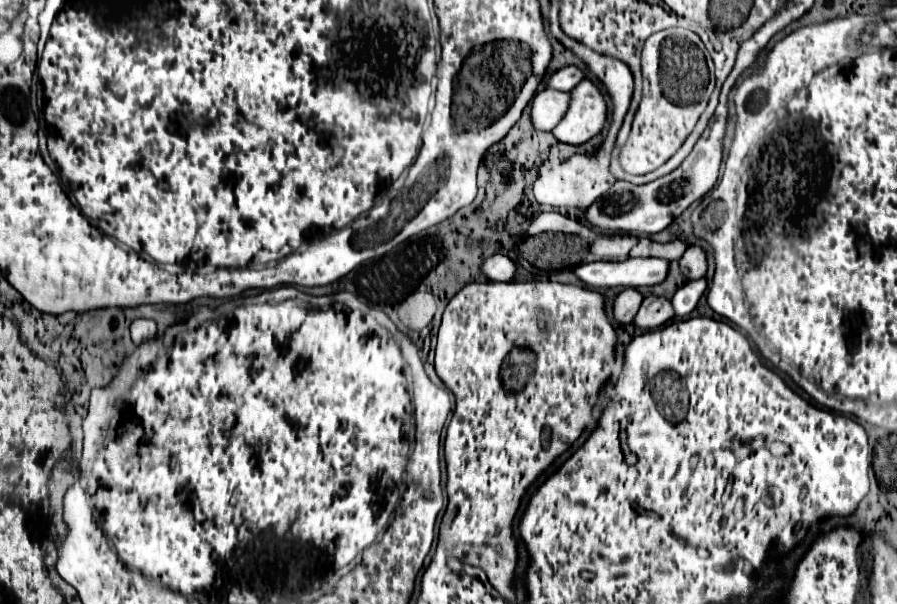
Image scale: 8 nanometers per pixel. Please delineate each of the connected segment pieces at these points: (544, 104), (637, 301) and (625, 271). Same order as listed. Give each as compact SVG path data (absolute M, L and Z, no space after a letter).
M543 89L531 101L531 121L539 131L551 131L559 125L569 109L571 93L557 89Z
M625 289L625 291L621 291L617 295L617 299L615 299L615 305L613 305L615 319L619 323L631 323L633 317L637 315L639 307L641 307L641 301L643 301L643 295L637 289Z
M633 257L625 261L595 261L573 269L575 275L589 287L641 287L665 281L669 261L659 257Z

